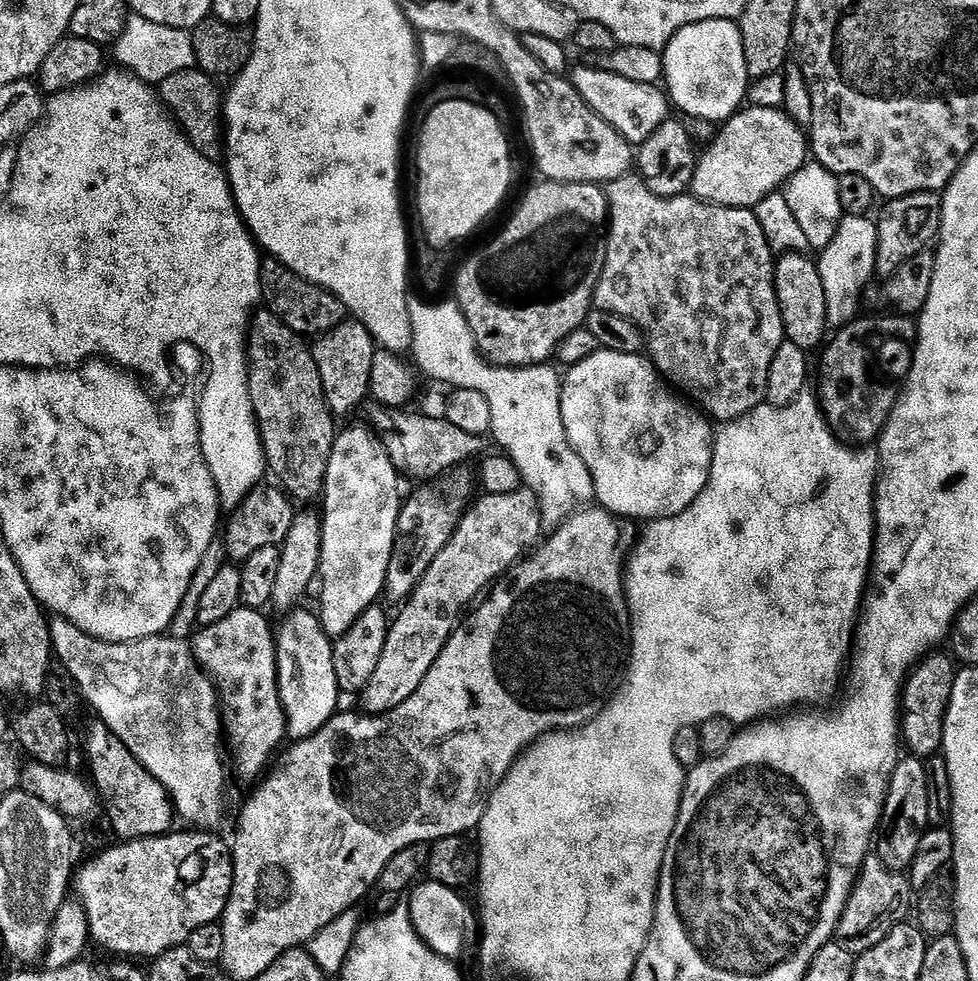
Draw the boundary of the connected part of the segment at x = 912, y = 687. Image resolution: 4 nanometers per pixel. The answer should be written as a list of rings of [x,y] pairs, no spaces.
[[[930,654],[917,665],[905,681],[902,693],[901,737],[907,751],[923,760],[937,755],[943,747],[945,712],[956,681],[956,666],[940,654]]]

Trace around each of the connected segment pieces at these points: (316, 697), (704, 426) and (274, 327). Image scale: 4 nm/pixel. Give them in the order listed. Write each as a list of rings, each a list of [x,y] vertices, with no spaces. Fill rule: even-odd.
[[[304,606],[289,611],[275,629],[278,690],[284,713],[288,719],[288,736],[293,741],[313,736],[326,722],[337,715],[336,703],[342,699],[338,678],[335,677],[333,641],[324,633],[315,611],[307,612]]]
[[[597,350],[571,365],[564,388],[559,389],[560,424],[563,434],[565,432],[572,443],[571,451],[580,456],[590,472],[599,507],[617,518],[629,516],[632,520],[651,522],[682,514],[682,510],[689,508],[698,494],[702,494],[712,469],[714,428],[709,417],[681,399],[665,383],[651,359],[642,357]]]
[[[267,310],[255,313],[254,323],[248,337],[248,389],[256,424],[260,428],[260,445],[264,448],[264,459],[269,473],[280,479],[279,487],[293,501],[312,500],[321,495],[324,487],[326,466],[330,462],[332,447],[338,435],[338,427],[332,419],[334,413],[322,390],[322,378],[318,372],[313,353],[303,339],[291,332],[276,316]]]

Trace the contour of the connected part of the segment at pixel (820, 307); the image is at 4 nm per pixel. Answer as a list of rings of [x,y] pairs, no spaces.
[[[790,251],[776,260],[776,293],[784,319],[786,340],[800,347],[804,353],[812,354],[816,347],[819,349],[825,343],[830,332],[826,290],[823,289],[817,261],[800,255],[797,251]]]

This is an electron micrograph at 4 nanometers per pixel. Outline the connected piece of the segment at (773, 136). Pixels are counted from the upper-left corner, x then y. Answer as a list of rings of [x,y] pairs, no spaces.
[[[745,107],[719,129],[714,142],[697,159],[691,195],[727,208],[751,208],[768,195],[783,189],[810,160],[810,140],[802,129],[779,108]]]

